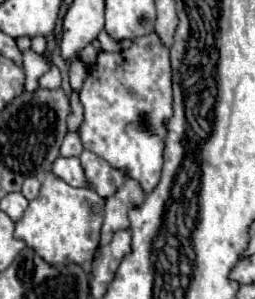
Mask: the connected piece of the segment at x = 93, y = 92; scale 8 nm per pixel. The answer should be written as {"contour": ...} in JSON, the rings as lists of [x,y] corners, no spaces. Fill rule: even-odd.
{"contour":[[[158,35],[140,37],[130,49],[120,53],[102,51],[86,77],[80,101],[84,105],[84,121],[80,125],[84,147],[104,157],[112,167],[122,169],[126,177],[136,179],[144,193],[152,191],[160,181],[166,123],[172,117],[170,57]]]}

